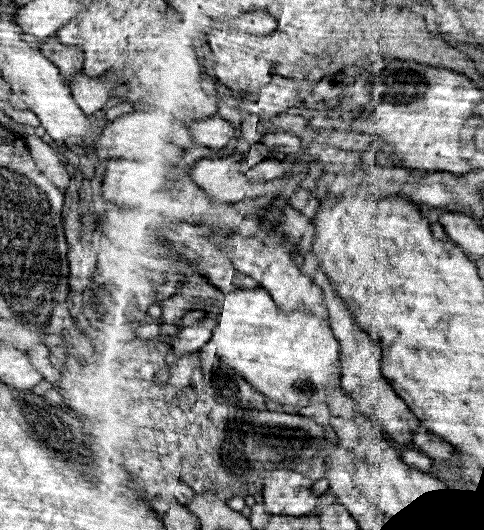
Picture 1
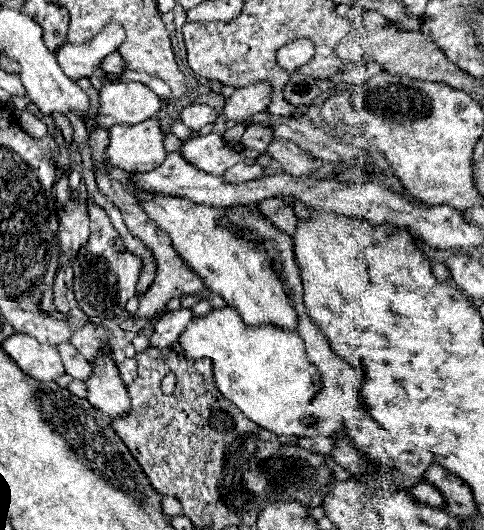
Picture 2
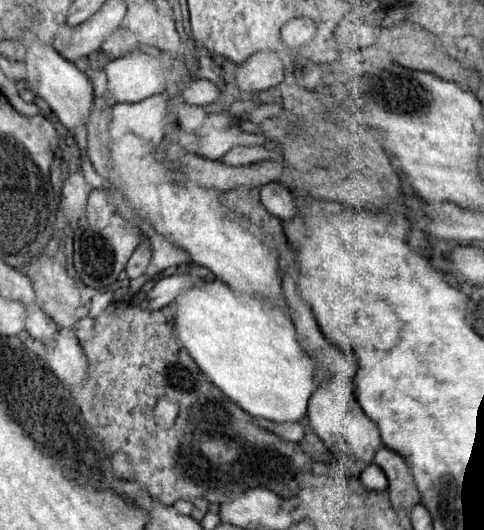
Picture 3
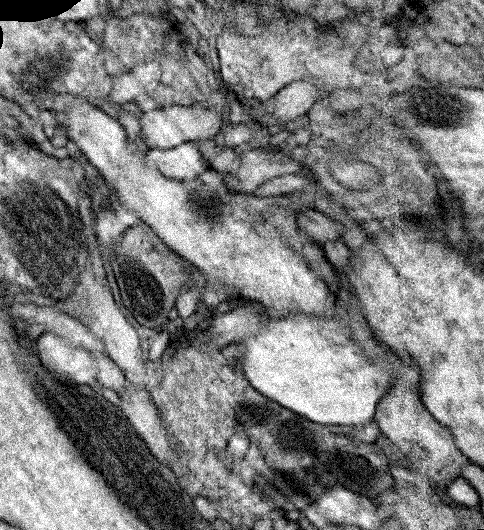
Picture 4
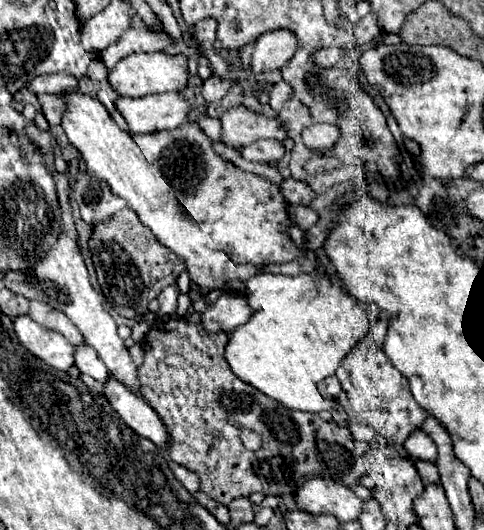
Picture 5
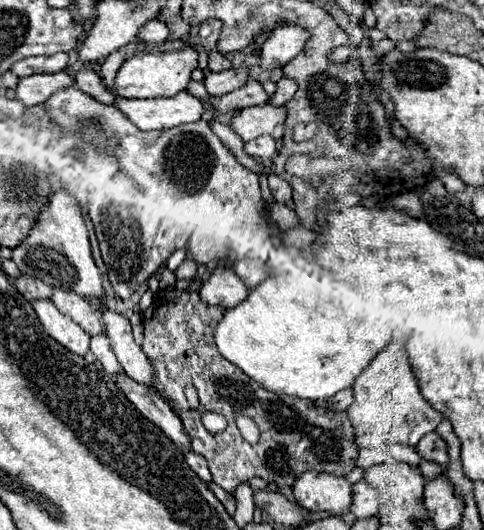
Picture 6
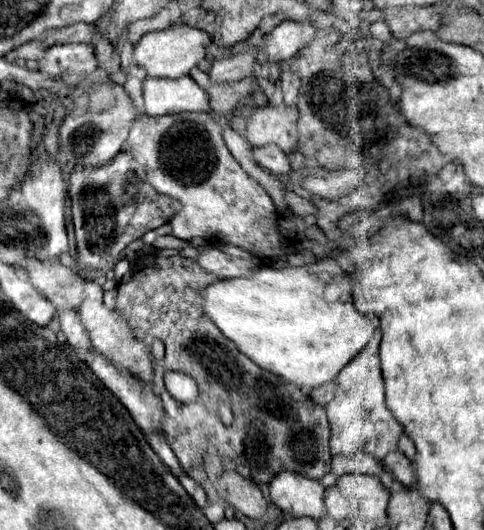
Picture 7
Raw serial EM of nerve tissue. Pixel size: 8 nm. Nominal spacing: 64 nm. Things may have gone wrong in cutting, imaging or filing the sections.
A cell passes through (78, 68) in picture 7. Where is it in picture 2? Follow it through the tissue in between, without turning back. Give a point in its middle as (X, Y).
(13, 84)

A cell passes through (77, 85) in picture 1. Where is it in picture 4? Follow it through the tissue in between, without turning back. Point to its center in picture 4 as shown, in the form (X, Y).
(129, 88)

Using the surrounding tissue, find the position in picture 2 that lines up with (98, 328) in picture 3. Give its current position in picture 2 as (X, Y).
(143, 373)

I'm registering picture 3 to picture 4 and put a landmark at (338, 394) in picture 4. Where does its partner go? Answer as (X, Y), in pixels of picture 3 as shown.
(273, 385)

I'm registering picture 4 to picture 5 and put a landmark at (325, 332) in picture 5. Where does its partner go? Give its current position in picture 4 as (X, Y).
(361, 376)

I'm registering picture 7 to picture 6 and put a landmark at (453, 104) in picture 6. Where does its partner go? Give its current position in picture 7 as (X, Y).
(456, 97)

